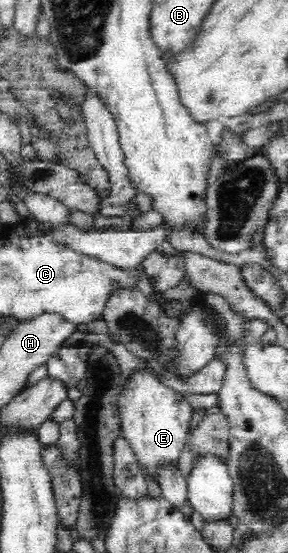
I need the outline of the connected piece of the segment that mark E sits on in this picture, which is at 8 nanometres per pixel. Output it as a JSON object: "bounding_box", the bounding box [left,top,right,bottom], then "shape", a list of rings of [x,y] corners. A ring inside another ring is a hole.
{"bounding_box":[116,364,195,479],"shape":[[[147,364],[145,369],[133,371],[133,377],[129,377],[125,385],[122,383],[116,406],[122,436],[134,450],[142,470],[156,479],[155,471],[162,462],[179,461],[191,431],[189,421],[195,410],[185,396],[177,394],[155,377],[160,371],[158,368]]]}

